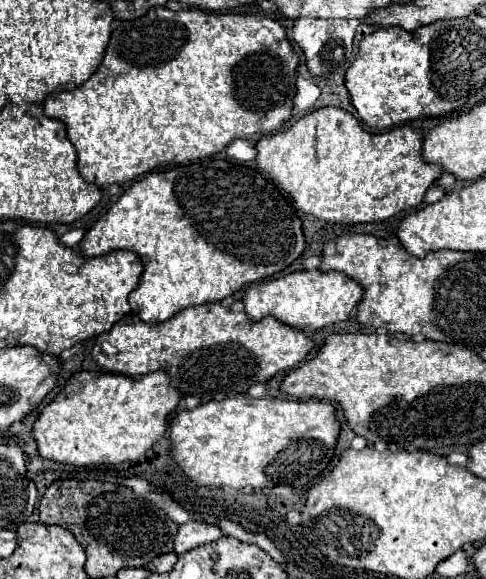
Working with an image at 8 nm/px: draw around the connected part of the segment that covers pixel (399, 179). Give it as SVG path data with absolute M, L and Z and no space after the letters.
M330 106L302 116L282 132L262 136L256 142L256 164L282 192L292 198L296 212L312 214L336 224L360 224L392 218L400 210L418 206L424 200L424 192L442 174L442 168L426 164L420 158L420 148L422 140L410 126L398 126L390 132L370 132L362 128L350 112Z

